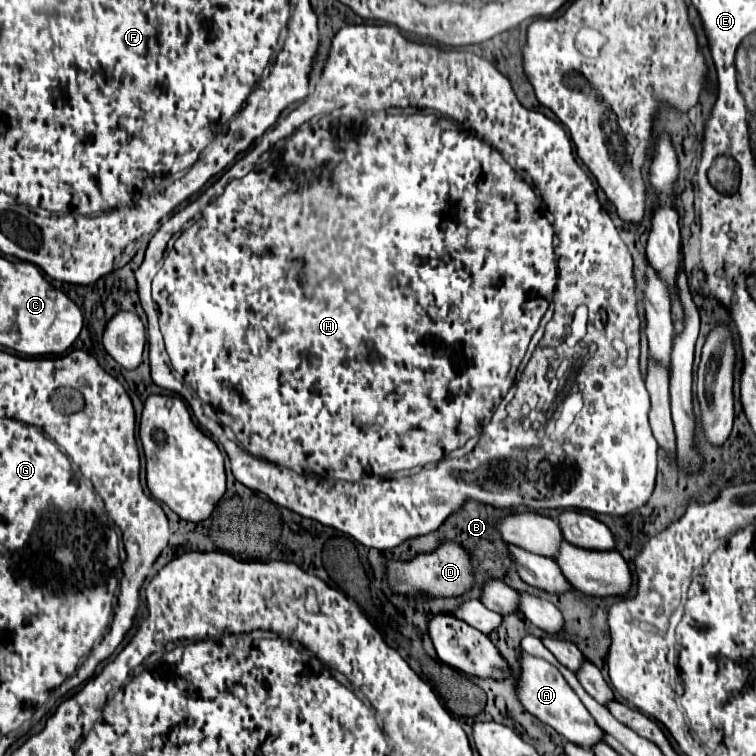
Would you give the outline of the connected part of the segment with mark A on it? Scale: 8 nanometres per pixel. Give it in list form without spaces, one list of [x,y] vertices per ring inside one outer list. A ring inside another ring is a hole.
[[[521,652],[519,662],[523,674],[521,674],[521,684],[517,686],[517,696],[521,704],[527,708],[527,712],[537,716],[543,724],[555,728],[567,742],[579,744],[581,748],[591,750],[595,744],[603,742],[603,730],[595,724],[593,716],[587,712],[579,696],[571,690],[571,686],[565,682],[565,678],[557,672],[555,666],[547,664],[541,658],[529,656],[527,652]]]

